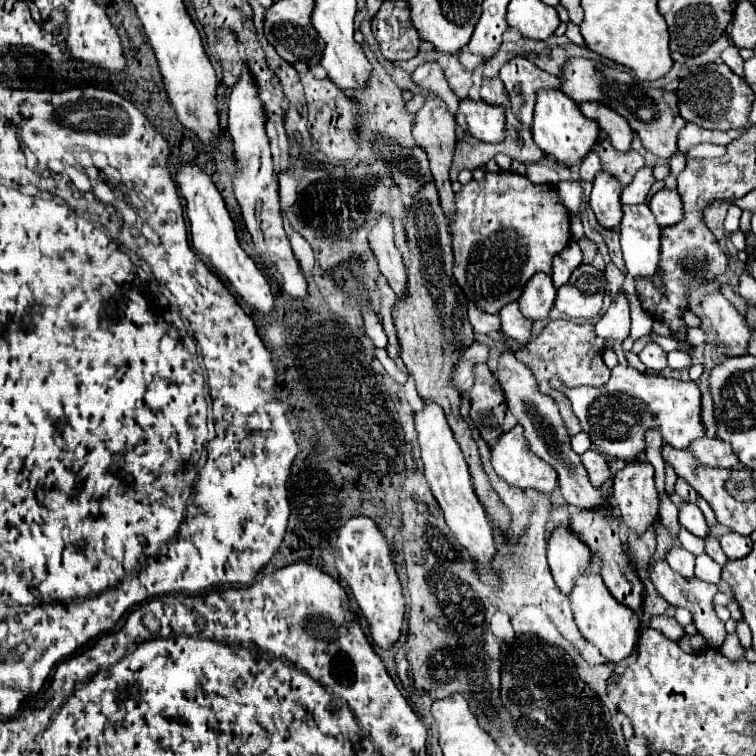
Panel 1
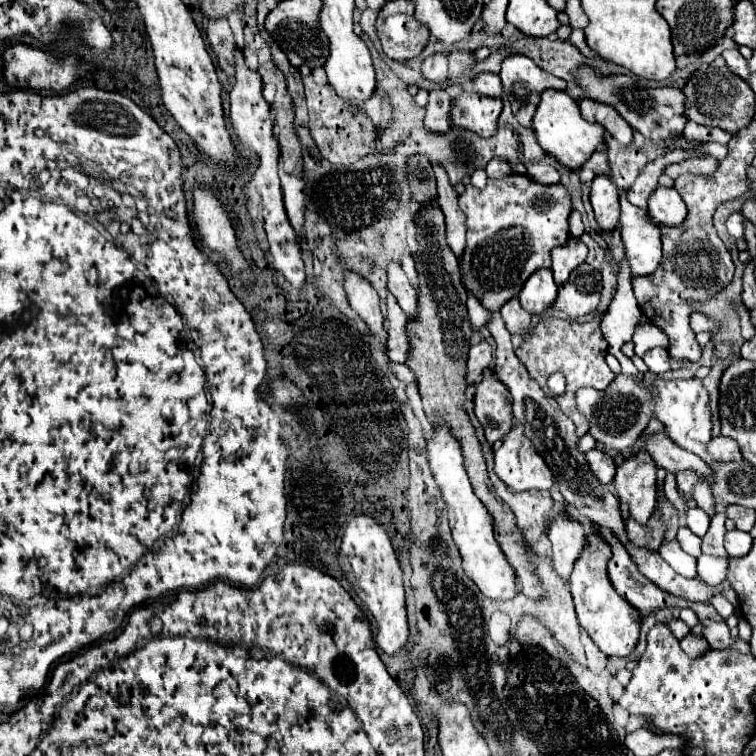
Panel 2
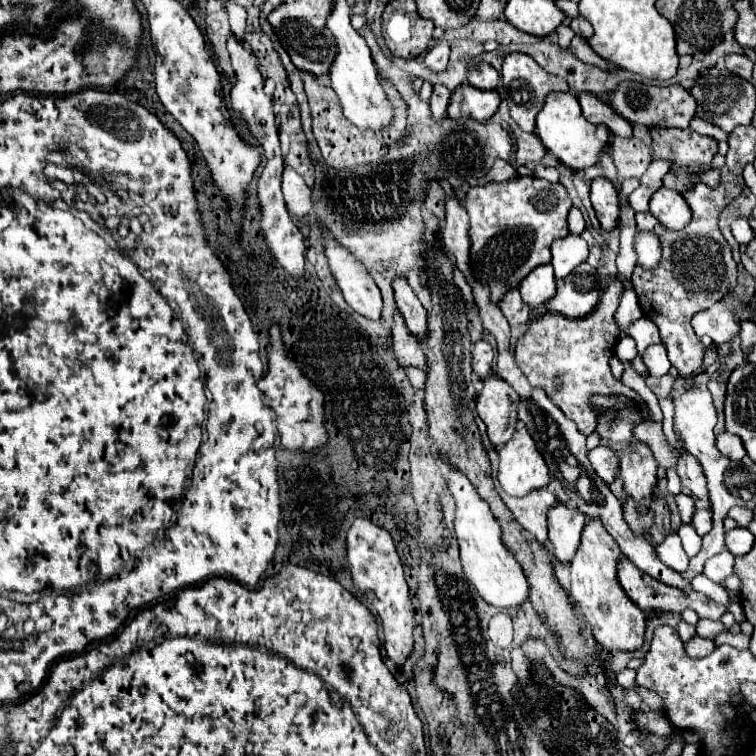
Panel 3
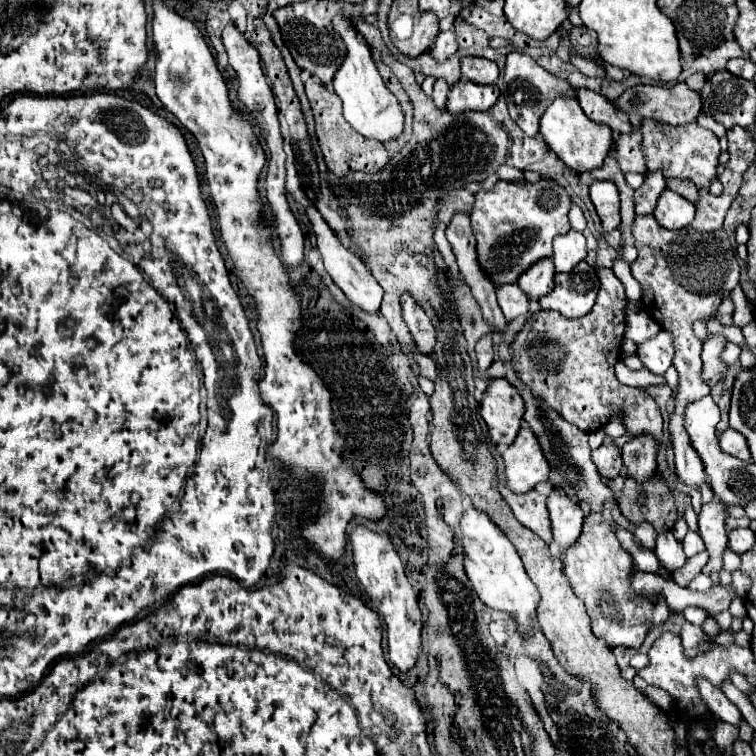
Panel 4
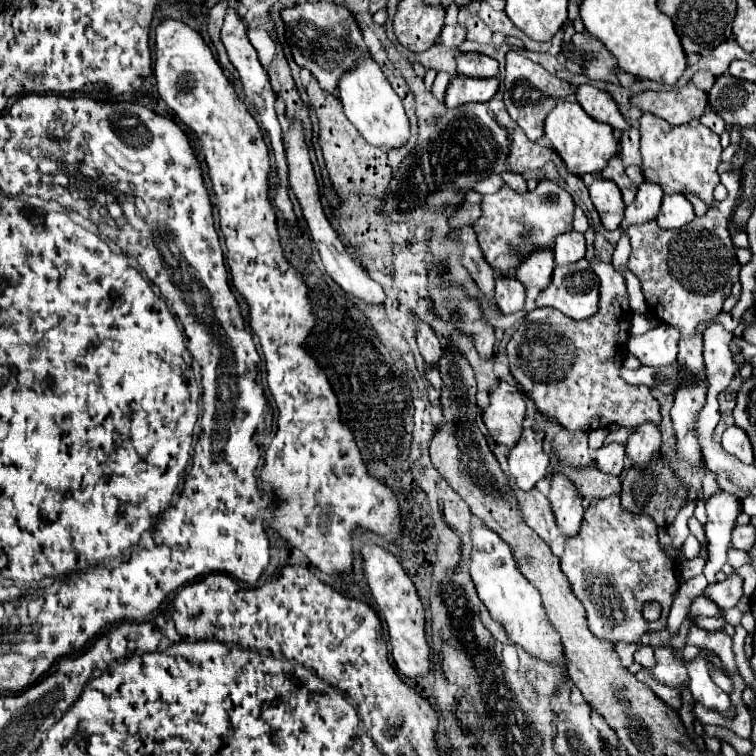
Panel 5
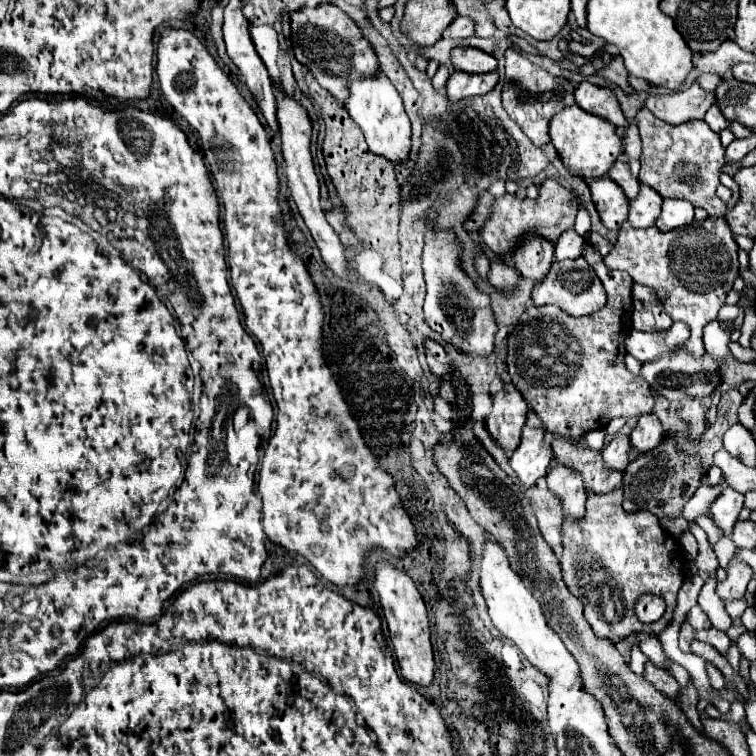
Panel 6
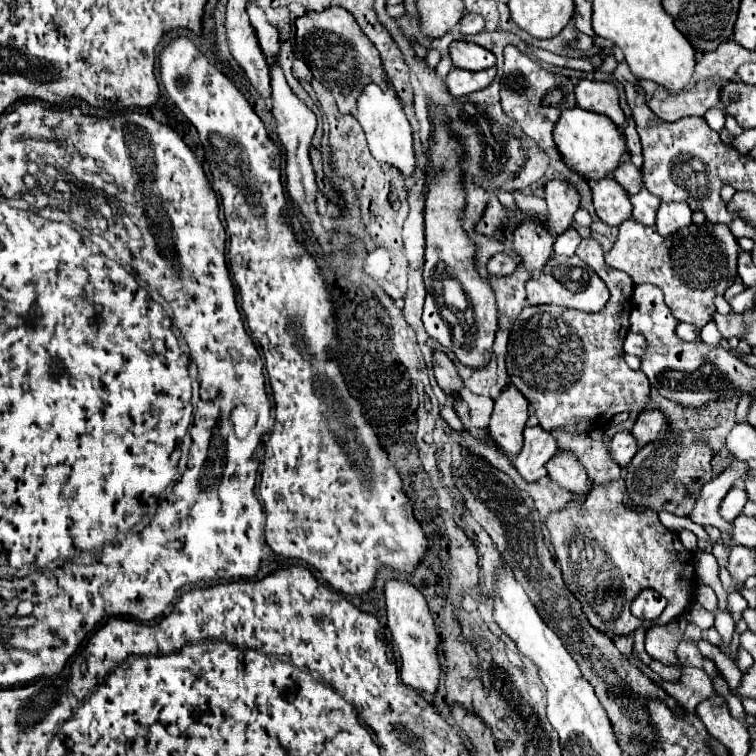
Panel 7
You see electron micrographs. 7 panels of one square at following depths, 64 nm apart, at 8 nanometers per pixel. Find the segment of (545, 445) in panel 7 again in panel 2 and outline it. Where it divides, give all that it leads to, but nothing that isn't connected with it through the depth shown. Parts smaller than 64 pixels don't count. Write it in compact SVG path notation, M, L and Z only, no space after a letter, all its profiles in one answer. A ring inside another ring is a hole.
M518 424L506 440L494 450L496 474L512 492L548 490L554 484L554 474L546 466L544 458L536 452L534 444L524 436L524 428Z

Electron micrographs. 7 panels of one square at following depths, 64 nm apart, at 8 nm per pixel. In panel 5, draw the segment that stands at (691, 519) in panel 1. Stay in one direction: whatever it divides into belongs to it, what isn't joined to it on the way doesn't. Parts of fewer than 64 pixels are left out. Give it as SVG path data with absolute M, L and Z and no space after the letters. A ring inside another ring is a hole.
M718 492L706 500L708 522L704 528L708 536L710 558L708 564L704 566L704 576L708 578L708 584L718 582L714 576L726 562L726 552L730 548L730 534L740 510L742 510L740 500L726 492Z

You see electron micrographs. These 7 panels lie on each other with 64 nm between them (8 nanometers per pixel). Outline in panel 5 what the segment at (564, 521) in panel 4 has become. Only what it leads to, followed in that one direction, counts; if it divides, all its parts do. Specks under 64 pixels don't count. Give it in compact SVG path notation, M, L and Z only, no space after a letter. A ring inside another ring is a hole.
M554 472L550 476L550 494L548 494L554 514L556 514L556 522L562 530L562 534L566 538L574 536L580 530L582 518L584 518L584 506L582 506L582 496L578 494L574 482L560 474Z

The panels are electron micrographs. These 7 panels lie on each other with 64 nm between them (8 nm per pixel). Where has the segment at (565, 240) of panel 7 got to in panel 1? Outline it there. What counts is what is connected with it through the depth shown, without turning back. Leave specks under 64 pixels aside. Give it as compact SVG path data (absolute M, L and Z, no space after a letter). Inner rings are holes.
M570 242L562 252L558 252L554 256L554 264L552 264L554 286L560 288L562 284L566 284L572 270L578 268L580 264L582 264L582 250L580 250L580 246L576 242Z

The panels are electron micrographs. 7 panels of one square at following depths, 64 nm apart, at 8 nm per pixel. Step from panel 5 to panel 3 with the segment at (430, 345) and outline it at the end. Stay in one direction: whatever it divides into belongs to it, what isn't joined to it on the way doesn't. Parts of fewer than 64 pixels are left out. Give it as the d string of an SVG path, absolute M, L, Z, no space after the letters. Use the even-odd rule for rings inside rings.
M394 278L392 286L394 286L394 296L396 296L398 310L402 312L410 334L416 336L416 338L420 338L420 340L424 340L426 334L428 334L426 310L422 308L422 304L420 304L420 300L416 298L414 290L408 286L406 278Z

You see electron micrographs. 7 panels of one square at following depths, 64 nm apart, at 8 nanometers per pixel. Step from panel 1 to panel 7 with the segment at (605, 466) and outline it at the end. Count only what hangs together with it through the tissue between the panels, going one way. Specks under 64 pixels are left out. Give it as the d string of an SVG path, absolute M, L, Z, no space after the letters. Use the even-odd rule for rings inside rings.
M620 430L612 438L612 458L616 464L626 466L638 452L638 442L628 430Z

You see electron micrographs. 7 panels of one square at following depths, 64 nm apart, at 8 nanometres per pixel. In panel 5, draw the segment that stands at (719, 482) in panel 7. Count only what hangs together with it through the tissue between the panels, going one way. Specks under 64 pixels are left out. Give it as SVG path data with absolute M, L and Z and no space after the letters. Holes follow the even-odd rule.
M698 498L690 500L688 504L684 504L684 506L682 506L682 510L678 512L678 516L676 516L674 524L670 524L670 526L668 526L668 534L670 534L673 545L676 548L681 547L684 540L690 534L688 528L688 518L694 514L694 508L696 508L696 500L698 500Z

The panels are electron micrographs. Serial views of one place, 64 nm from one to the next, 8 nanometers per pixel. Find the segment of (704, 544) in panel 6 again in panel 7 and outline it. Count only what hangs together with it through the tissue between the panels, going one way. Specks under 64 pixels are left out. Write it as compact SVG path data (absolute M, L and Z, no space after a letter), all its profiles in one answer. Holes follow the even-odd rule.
M702 552L696 556L696 574L698 574L698 580L708 584L716 596L718 596L718 608L720 610L728 610L728 592L722 588L720 584L720 578L718 578L718 560L714 558L712 552Z

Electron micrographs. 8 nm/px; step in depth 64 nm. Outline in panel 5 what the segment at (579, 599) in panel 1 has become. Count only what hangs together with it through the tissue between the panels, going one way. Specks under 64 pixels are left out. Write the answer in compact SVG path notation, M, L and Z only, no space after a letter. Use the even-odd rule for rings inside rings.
M618 494L590 502L580 532L566 540L562 572L574 596L578 596L586 608L592 634L612 644L636 642L642 634L650 632L652 624L642 618L644 602L662 602L664 612L658 620L658 630L664 628L674 592L680 586L676 574L678 562L660 546L654 520L646 514L638 516L622 510Z

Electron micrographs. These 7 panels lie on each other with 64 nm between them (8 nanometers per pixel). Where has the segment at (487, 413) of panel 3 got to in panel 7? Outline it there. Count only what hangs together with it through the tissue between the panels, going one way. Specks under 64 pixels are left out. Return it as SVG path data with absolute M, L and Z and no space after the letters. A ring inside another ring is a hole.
M508 386L500 398L494 400L494 412L490 416L488 434L508 454L518 456L524 446L524 426L528 420L528 400L520 390Z

